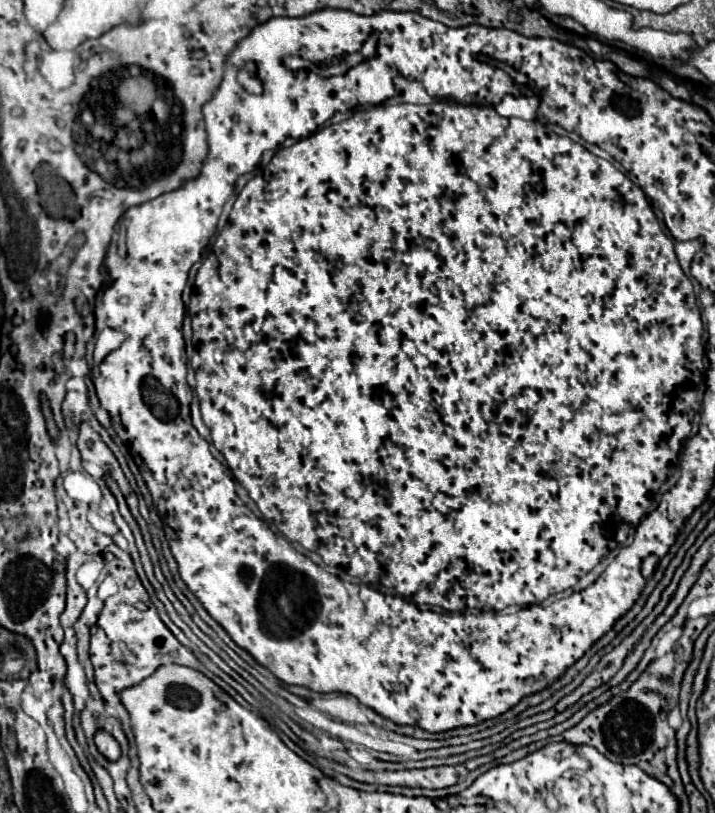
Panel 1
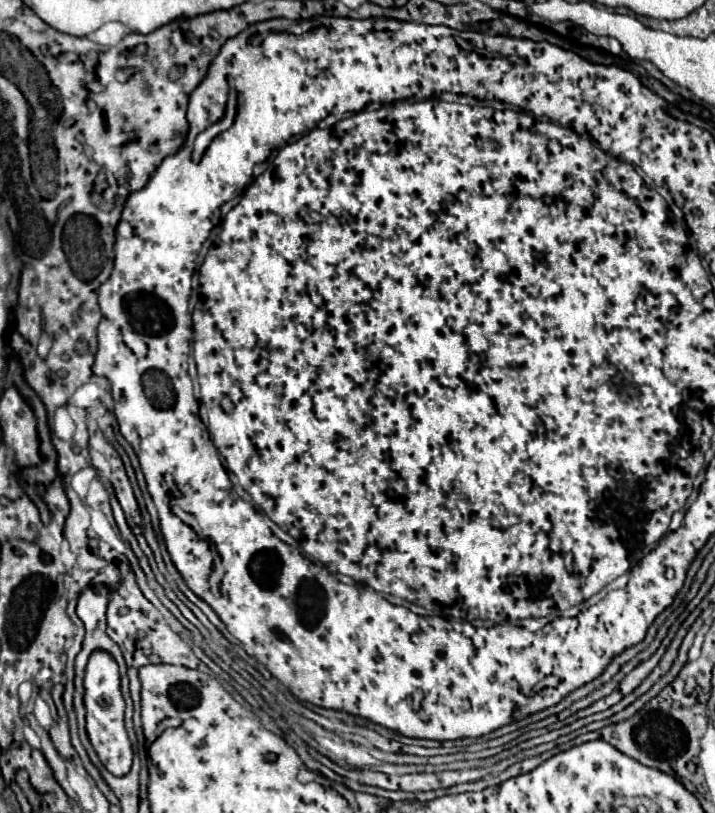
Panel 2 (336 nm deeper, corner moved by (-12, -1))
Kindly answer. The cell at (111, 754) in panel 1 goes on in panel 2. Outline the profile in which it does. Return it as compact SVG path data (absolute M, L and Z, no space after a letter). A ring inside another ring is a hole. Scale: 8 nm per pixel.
M95 650L89 656L87 668L85 668L85 712L87 712L87 736L103 762L103 766L113 774L113 776L125 776L131 768L133 760L133 750L131 742L123 724L123 710L125 710L125 700L121 696L121 678L119 678L119 666L115 658L105 652L105 650Z

